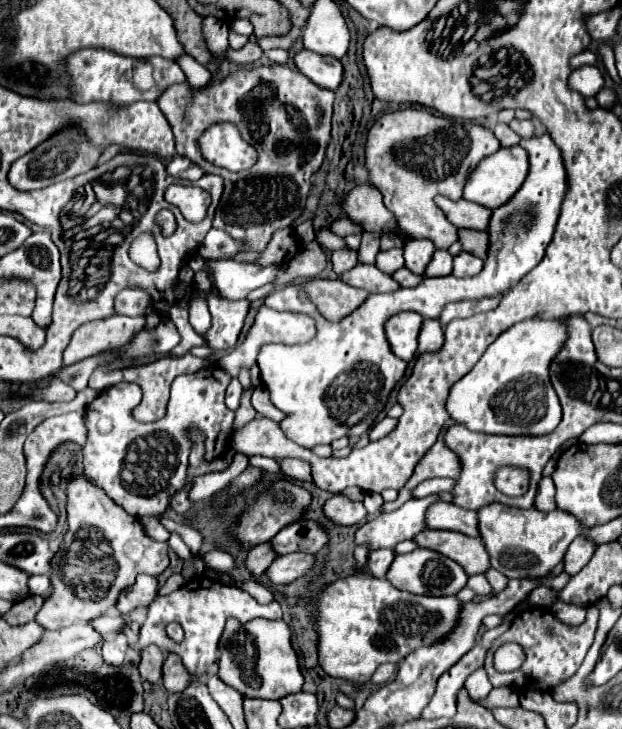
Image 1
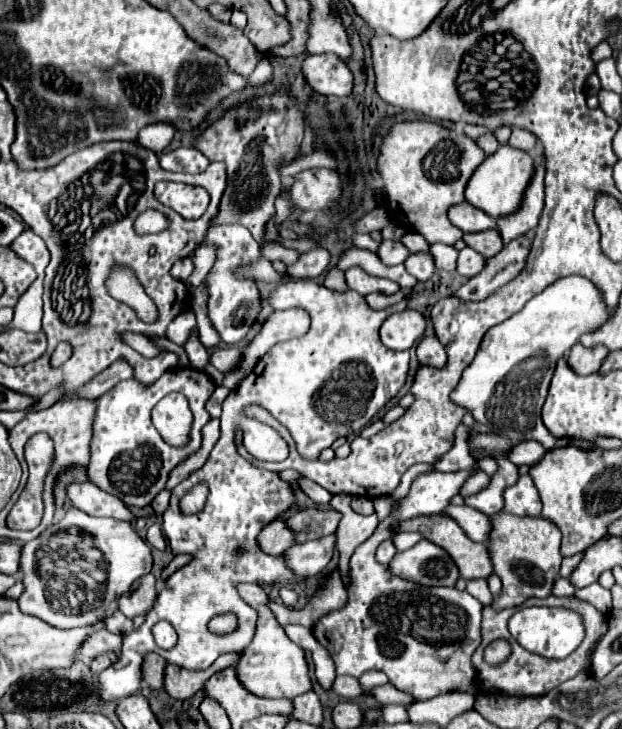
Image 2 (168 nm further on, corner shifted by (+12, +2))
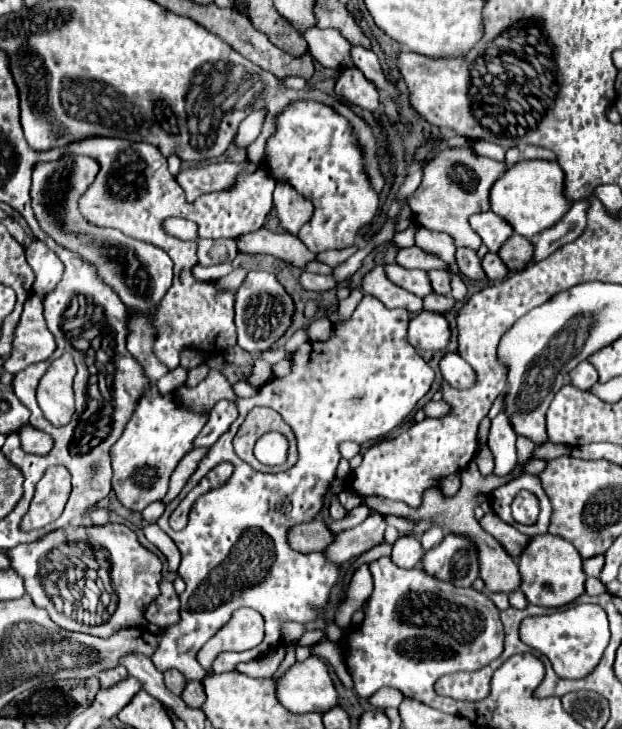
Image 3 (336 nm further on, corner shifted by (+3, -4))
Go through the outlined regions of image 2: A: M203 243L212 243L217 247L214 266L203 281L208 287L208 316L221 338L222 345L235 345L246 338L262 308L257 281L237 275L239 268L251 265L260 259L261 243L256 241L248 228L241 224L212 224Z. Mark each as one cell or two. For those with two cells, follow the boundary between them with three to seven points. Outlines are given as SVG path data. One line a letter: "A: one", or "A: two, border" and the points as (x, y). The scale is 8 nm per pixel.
A: one

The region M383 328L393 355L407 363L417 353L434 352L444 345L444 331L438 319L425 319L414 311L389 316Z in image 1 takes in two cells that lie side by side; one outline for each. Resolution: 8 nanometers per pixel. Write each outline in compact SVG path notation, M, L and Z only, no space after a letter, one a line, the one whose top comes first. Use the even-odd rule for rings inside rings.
M401 311L389 316L383 328L393 355L407 363L415 357L423 320L425 318L414 311Z
M438 319L423 320L418 335L417 353L425 354L439 350L444 345L443 327Z

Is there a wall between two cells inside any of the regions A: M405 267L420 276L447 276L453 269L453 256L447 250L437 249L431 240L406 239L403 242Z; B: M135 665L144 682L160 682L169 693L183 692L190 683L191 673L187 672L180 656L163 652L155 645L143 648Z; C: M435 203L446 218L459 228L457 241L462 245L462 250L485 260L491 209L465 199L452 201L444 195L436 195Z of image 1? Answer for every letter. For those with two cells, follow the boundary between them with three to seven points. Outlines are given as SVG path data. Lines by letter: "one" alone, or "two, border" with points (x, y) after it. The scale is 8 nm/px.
A: two, border (437, 249), (424, 268), (423, 275)
B: two, border (165, 652), (162, 667), (160, 681)
C: two, border (459, 229), (471, 228), (486, 231)

